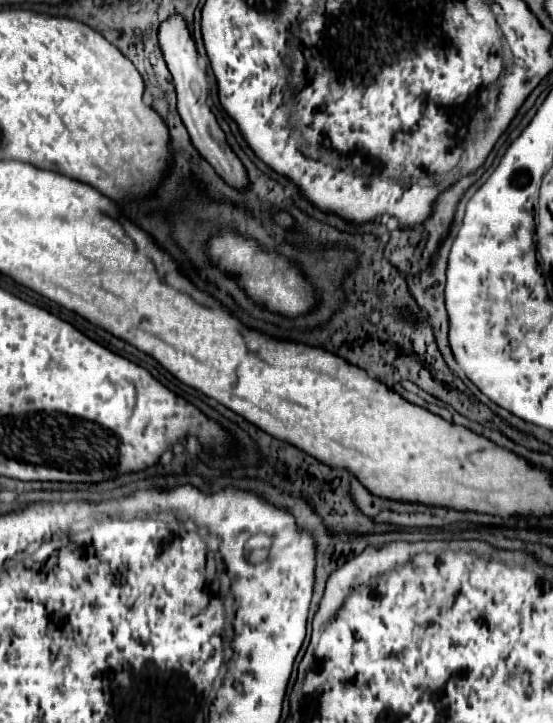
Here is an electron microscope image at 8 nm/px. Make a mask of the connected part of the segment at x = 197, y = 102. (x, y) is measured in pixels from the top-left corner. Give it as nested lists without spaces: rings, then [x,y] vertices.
[[[173,14],[169,16],[165,22],[161,22],[159,26],[159,44],[161,44],[161,52],[165,58],[165,64],[173,76],[173,84],[175,84],[175,92],[177,92],[177,110],[179,116],[183,118],[183,124],[189,130],[191,142],[193,146],[199,150],[199,154],[215,168],[215,172],[237,192],[245,192],[249,190],[249,178],[247,178],[247,170],[241,164],[241,160],[237,158],[237,154],[229,148],[227,140],[225,140],[225,132],[221,130],[221,126],[217,124],[215,114],[211,112],[211,108],[207,106],[207,76],[205,70],[199,66],[199,56],[197,56],[197,46],[195,40],[187,28],[187,22],[181,14]]]

